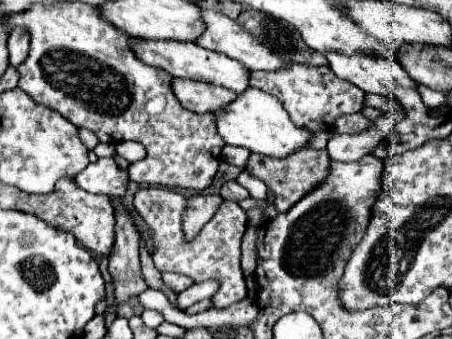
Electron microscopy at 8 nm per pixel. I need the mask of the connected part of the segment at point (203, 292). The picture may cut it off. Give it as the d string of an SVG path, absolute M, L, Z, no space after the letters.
M202 281L202 283L194 283L192 287L188 287L186 291L182 291L178 295L178 305L182 309L188 309L190 305L202 301L202 299L210 299L214 297L214 293L218 291L220 283L218 281Z

